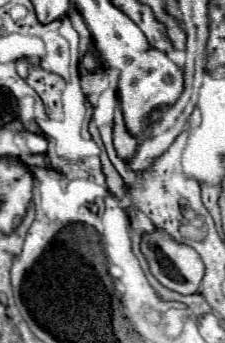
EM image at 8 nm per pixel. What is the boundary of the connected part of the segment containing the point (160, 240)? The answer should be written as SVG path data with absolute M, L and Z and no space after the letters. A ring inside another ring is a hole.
M156 229L142 239L142 253L148 257L150 273L168 289L178 293L196 293L204 275L204 265L198 253Z

